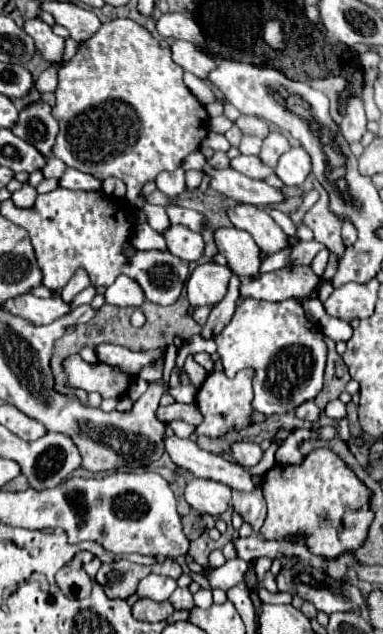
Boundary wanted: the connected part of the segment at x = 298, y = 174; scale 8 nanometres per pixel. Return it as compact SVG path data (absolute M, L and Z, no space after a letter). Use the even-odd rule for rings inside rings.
M292 148L284 156L280 156L276 176L286 186L300 186L308 174L310 174L310 156L308 152L304 152L304 148Z

